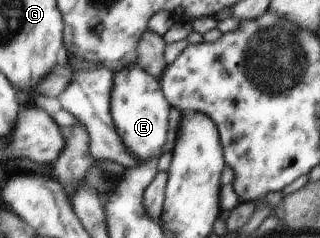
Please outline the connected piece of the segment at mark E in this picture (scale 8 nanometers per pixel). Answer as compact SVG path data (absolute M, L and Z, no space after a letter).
M138 62L127 68L117 68L112 90L111 112L125 144L141 159L141 163L160 158L170 133L168 117L170 113L174 113L174 106L162 91L160 79L148 73Z

